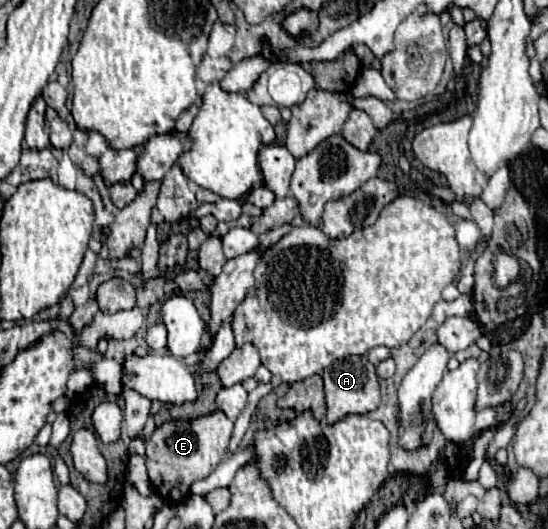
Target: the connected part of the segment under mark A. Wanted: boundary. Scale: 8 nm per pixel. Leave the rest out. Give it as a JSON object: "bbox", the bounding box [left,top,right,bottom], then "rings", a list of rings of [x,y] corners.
{"bbox":[324,356,380,424],"rings":[[[346,356],[342,360],[332,362],[324,374],[324,392],[326,392],[326,420],[328,424],[338,422],[348,414],[368,414],[380,404],[380,384],[376,376],[376,368],[368,362],[366,356]]]}

